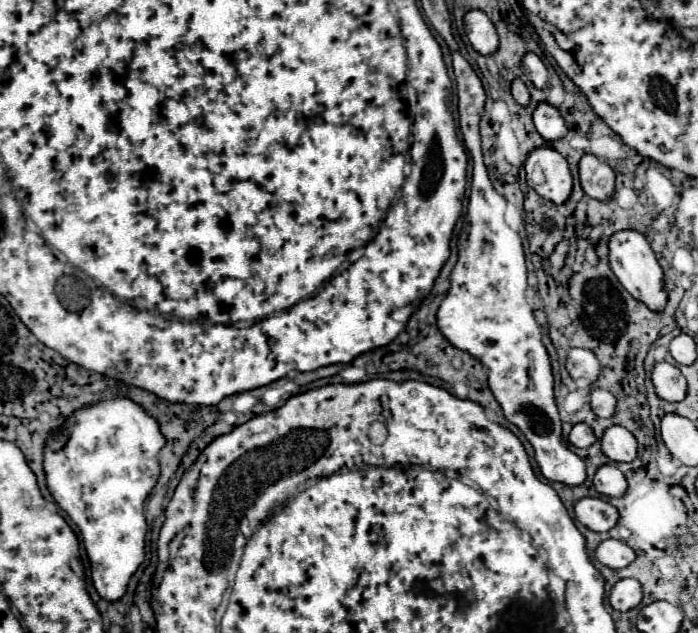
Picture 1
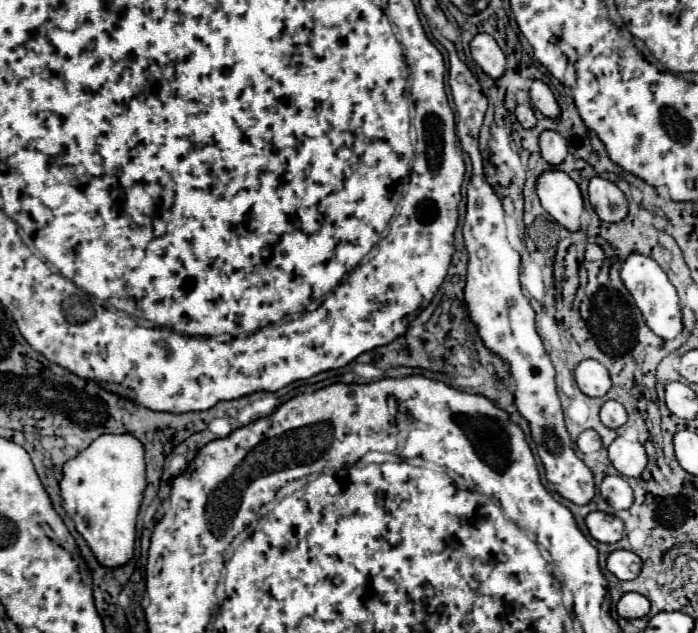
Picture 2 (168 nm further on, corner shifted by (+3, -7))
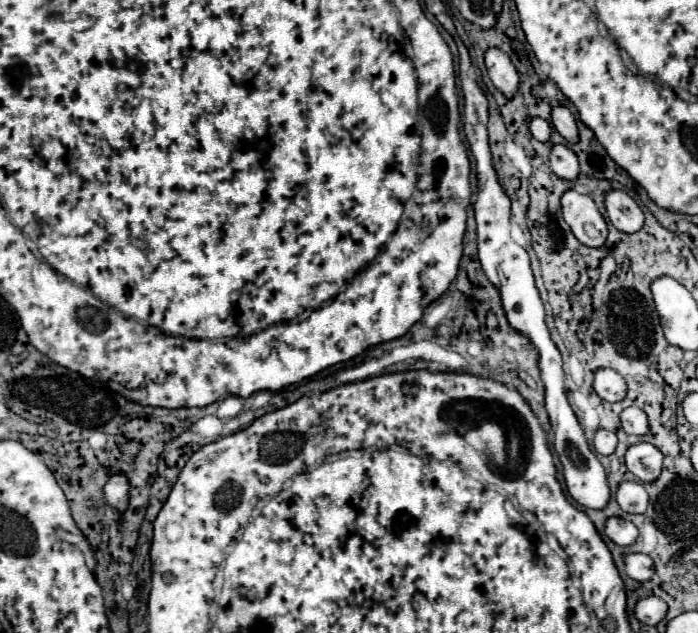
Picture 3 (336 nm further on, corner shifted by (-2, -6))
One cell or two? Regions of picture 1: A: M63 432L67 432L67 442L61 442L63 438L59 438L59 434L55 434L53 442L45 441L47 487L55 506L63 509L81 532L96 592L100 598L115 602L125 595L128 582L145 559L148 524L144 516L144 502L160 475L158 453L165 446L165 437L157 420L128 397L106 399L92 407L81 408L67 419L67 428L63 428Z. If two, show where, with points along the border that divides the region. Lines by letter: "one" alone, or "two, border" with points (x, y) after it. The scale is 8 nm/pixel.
A: one

